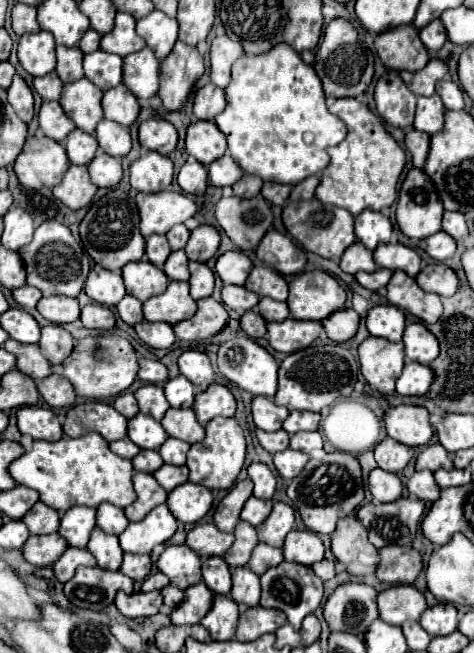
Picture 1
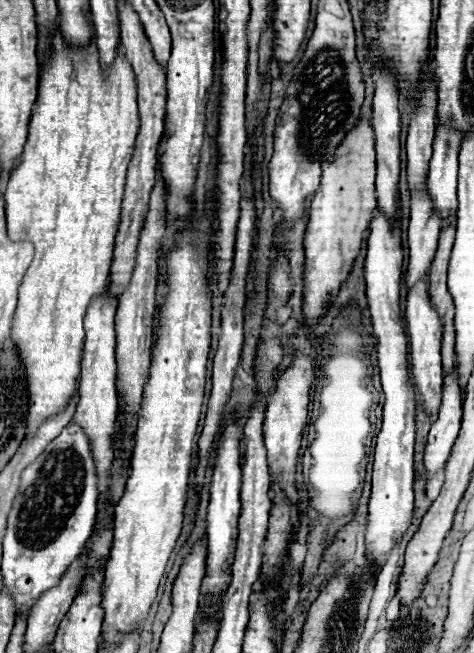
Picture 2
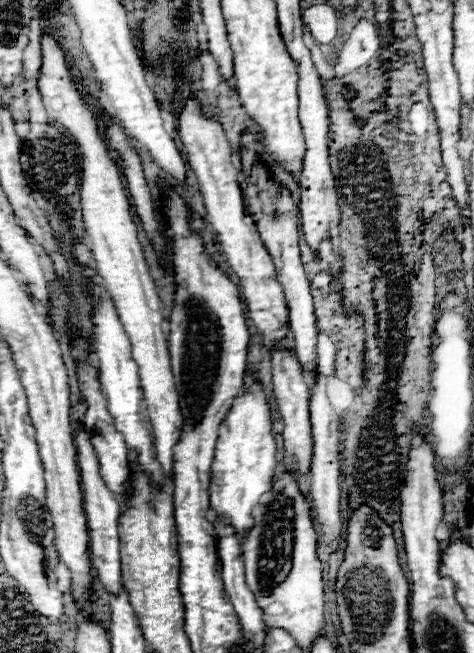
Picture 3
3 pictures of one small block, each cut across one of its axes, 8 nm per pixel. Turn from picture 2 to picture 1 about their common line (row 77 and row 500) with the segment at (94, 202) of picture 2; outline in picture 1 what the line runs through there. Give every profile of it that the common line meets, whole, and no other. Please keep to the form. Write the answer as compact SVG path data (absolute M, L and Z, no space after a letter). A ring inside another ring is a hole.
M88 432L80 438L64 436L56 442L36 440L30 452L12 462L10 474L18 484L38 490L40 500L54 506L58 512L66 512L76 504L98 508L102 502L126 508L136 500L136 492L132 488L132 462L112 454L112 450L108 450L108 442L96 432Z

